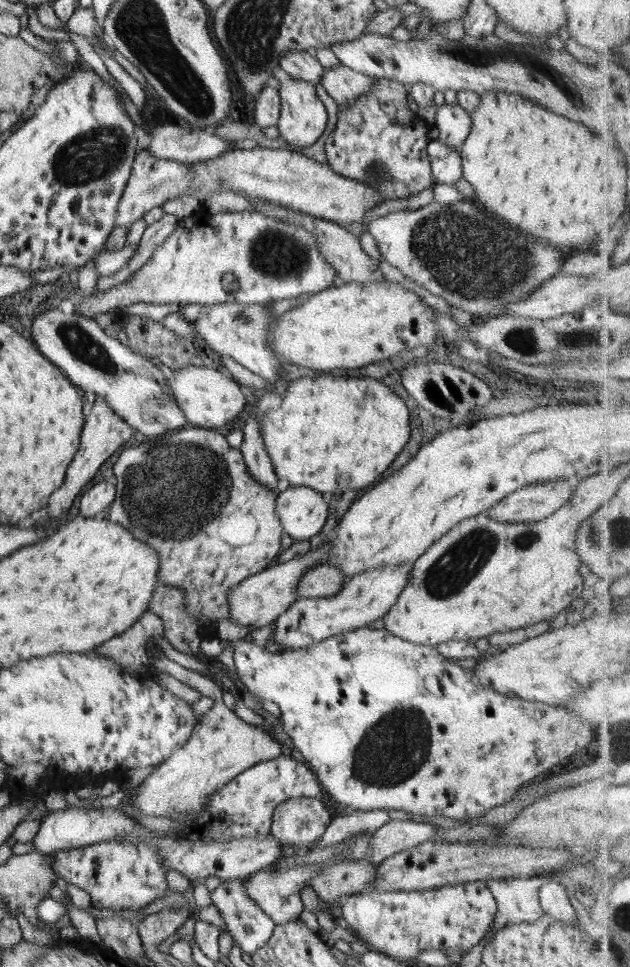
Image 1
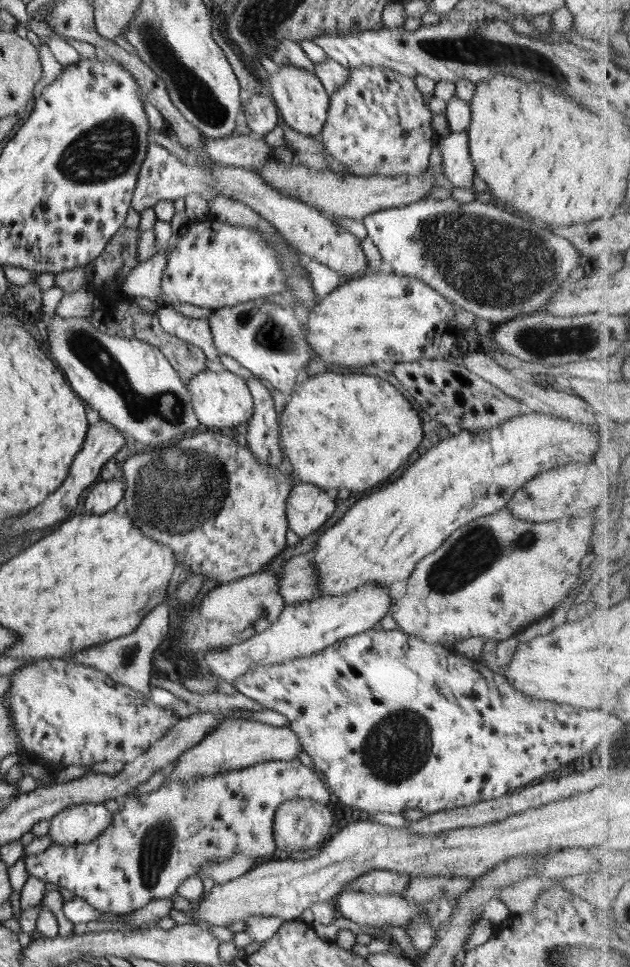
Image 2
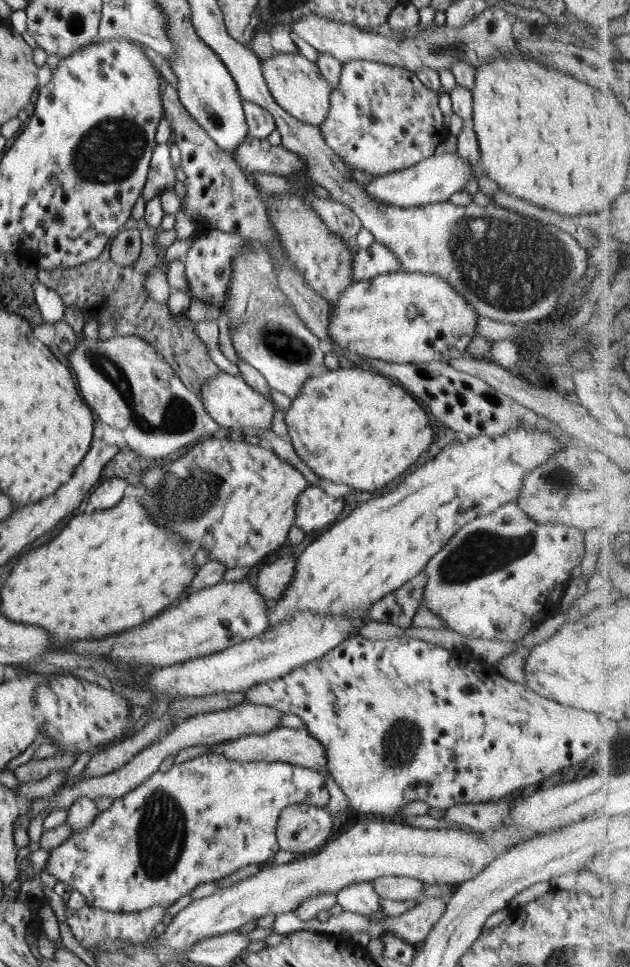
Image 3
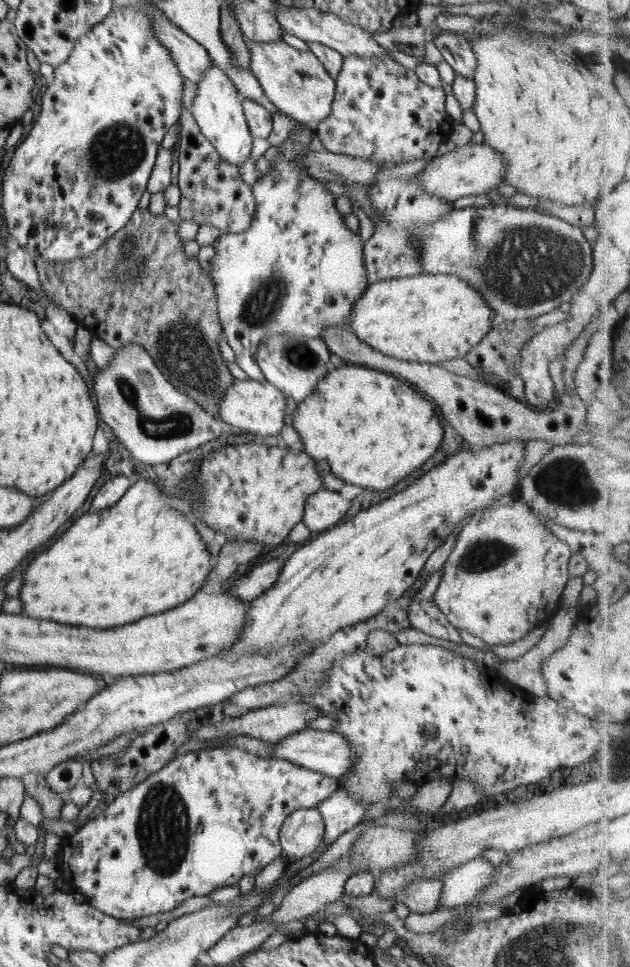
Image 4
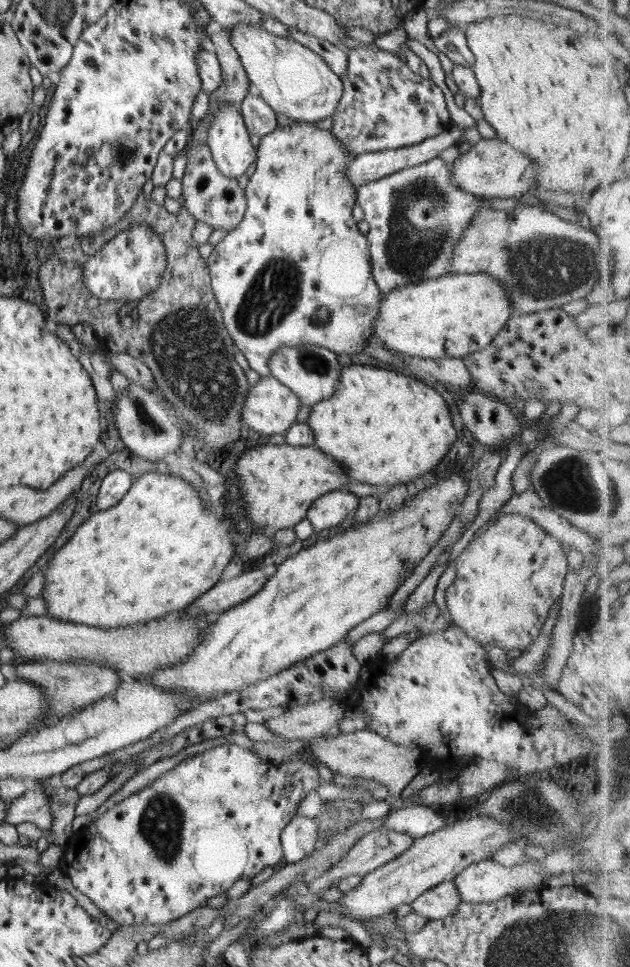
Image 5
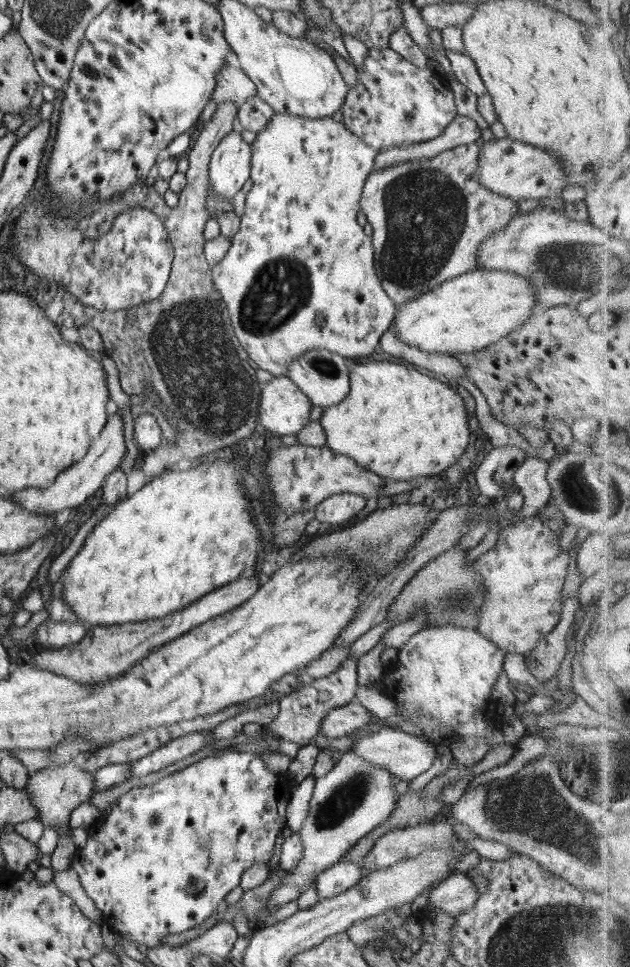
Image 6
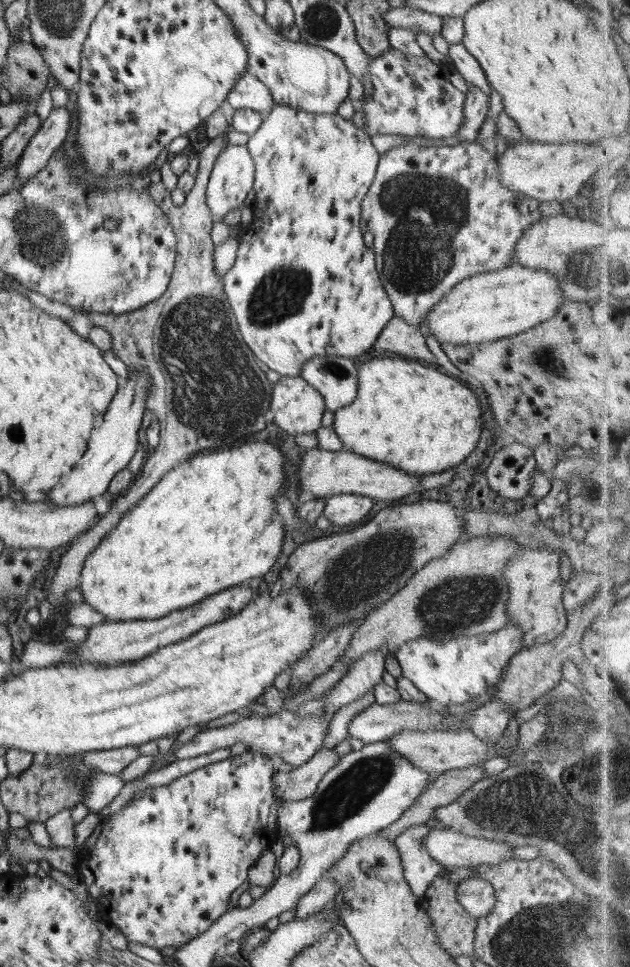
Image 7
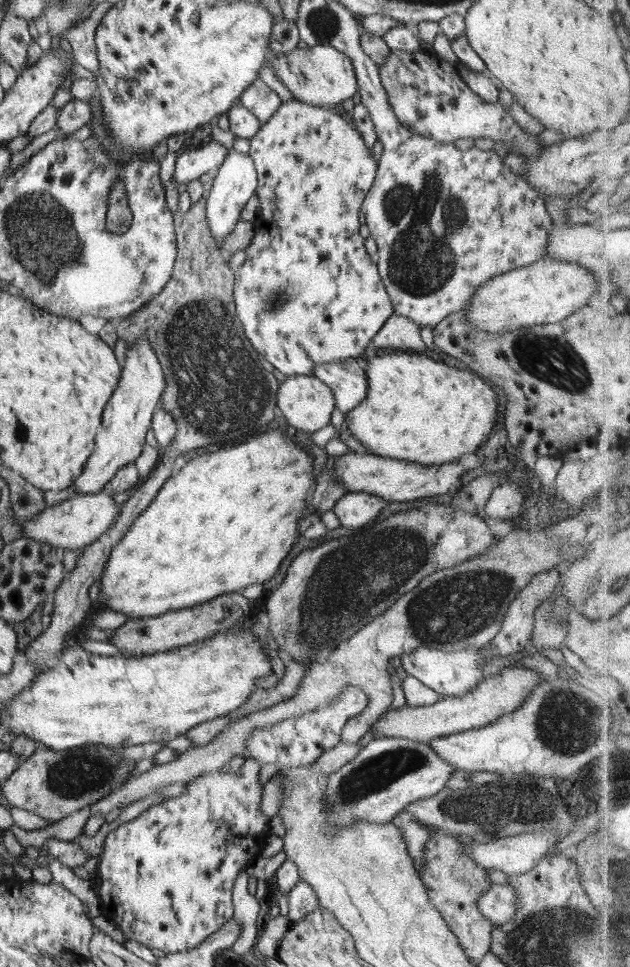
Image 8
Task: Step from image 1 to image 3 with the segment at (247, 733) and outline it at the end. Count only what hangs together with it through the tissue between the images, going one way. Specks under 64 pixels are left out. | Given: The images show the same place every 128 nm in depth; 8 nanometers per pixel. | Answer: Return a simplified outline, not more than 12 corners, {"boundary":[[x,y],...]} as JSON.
{"boundary":[[278,726],[214,744],[235,761],[327,768],[322,743],[304,728]]}

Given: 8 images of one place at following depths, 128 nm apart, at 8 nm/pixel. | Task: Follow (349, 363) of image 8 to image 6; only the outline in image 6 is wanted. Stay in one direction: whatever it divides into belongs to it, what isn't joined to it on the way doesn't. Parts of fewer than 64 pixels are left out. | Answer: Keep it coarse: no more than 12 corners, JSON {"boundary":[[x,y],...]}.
{"boundary":[[308,350],[286,376],[324,410],[350,390],[345,357]]}

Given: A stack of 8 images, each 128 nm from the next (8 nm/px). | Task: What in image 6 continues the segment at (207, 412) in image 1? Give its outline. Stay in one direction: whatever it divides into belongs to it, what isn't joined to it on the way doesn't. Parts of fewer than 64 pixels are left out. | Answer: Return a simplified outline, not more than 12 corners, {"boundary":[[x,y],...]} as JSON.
{"boundary":[[286,375],[260,390],[258,422],[296,435],[312,405]]}

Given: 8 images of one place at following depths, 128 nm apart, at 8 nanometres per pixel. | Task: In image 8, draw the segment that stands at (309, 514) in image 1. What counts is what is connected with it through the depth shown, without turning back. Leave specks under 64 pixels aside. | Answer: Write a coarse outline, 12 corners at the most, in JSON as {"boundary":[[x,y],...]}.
{"boundary":[[347,492],[334,505],[341,528],[374,522],[387,502]]}

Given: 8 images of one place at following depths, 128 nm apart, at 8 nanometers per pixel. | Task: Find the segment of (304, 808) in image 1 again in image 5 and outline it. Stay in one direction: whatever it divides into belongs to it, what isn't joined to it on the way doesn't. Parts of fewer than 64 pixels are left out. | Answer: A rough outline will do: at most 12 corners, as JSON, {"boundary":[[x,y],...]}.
{"boundary":[[294,816],[280,836],[288,864],[318,848],[318,818]]}

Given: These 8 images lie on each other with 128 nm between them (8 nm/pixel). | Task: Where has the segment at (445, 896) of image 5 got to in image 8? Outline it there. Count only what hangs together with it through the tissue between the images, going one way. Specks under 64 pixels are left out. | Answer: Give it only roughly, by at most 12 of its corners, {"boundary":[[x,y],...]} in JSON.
{"boundary":[[502,884],[481,892],[478,906],[497,924],[516,918],[517,894]]}

